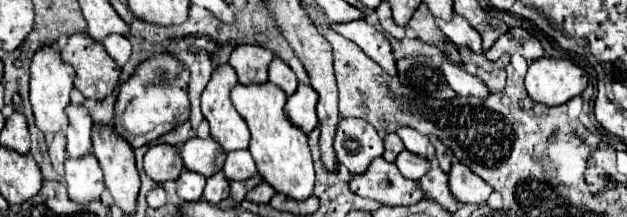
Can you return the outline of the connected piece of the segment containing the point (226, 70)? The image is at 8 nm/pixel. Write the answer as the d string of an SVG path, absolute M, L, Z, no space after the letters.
M222 64L212 72L212 78L202 92L202 114L210 124L212 138L224 152L248 148L250 142L248 126L230 100L234 84L238 84L234 68L230 64Z

